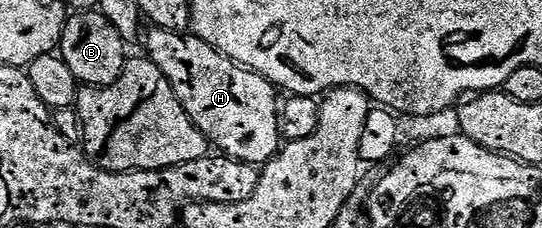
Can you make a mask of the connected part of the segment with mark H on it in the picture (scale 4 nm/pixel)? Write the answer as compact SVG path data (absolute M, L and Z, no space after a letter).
M153 28L151 32L148 37L147 56L162 71L186 115L205 139L215 148L217 145L220 148L217 150L223 156L232 157L235 161L245 161L247 165L260 167L271 161L282 148L276 86L262 75L253 73L251 69L237 65L223 53L217 53L198 36L189 35L184 31L172 32L158 28Z

